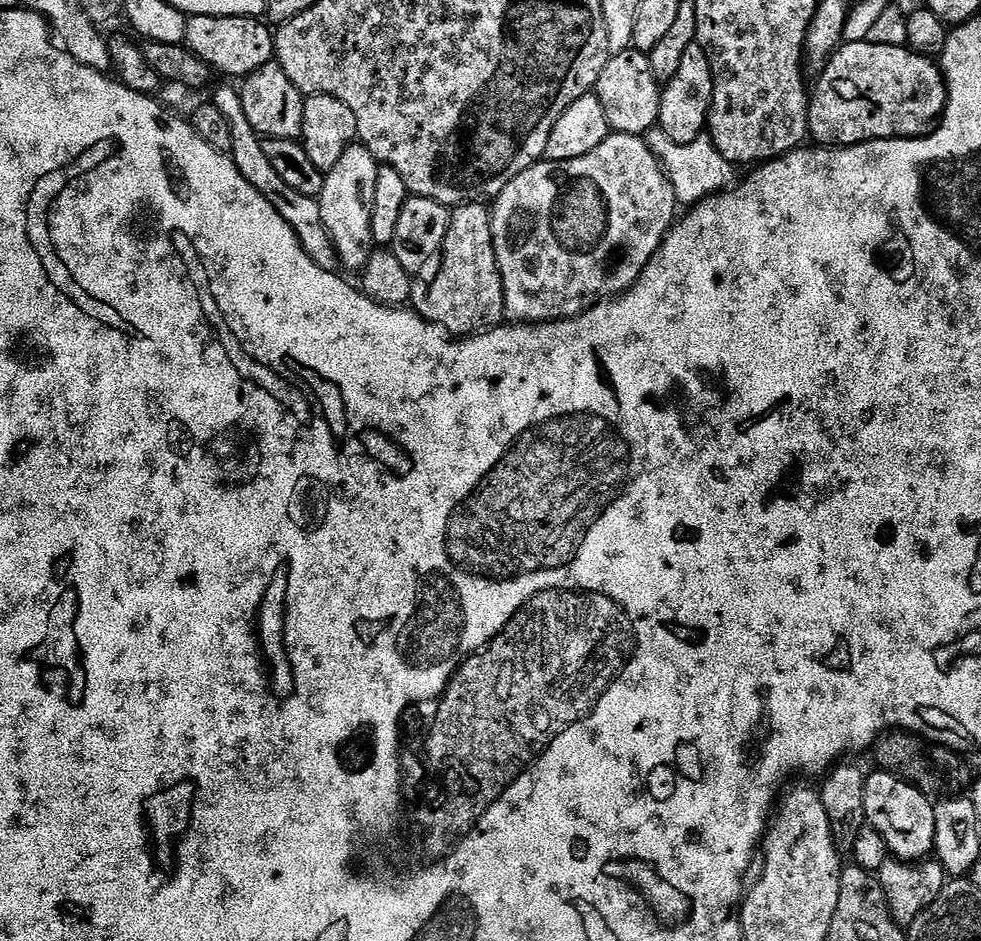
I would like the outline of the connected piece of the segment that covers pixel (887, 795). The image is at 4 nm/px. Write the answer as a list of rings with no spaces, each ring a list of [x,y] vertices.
[[[872,770],[867,773],[864,790],[866,792],[864,819],[867,827],[882,834],[889,853],[895,859],[919,862],[933,855],[934,804],[931,799],[928,801],[923,796],[925,793],[921,789],[889,772]]]

